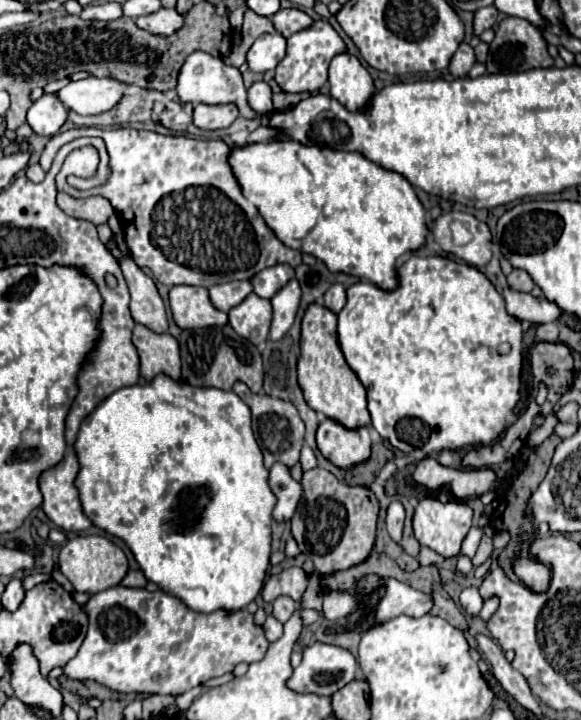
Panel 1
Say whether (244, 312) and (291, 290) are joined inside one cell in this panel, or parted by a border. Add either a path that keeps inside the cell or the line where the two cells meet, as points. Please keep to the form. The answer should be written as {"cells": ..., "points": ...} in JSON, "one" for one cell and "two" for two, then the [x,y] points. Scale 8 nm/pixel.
{"cells":"two","points":[[268,339],[271,321],[273,318],[273,306],[271,303],[271,299]]}

